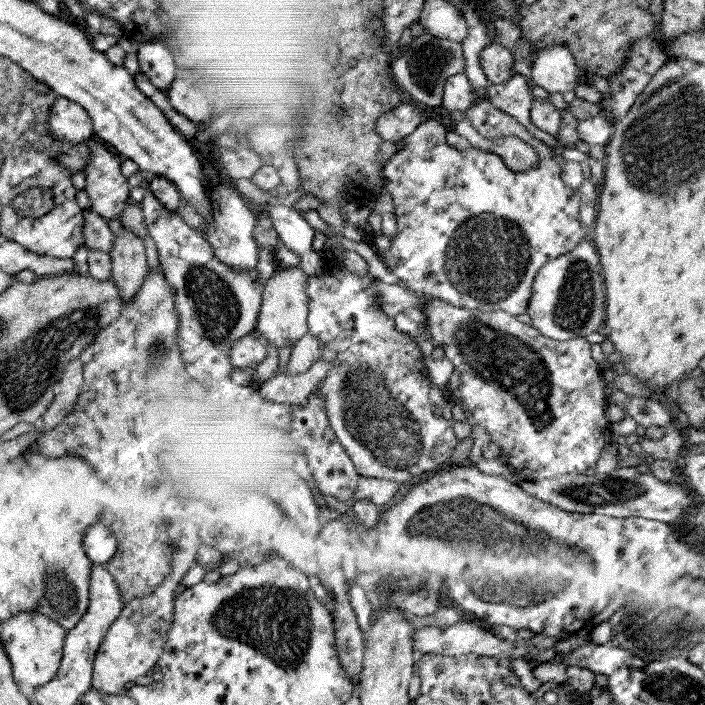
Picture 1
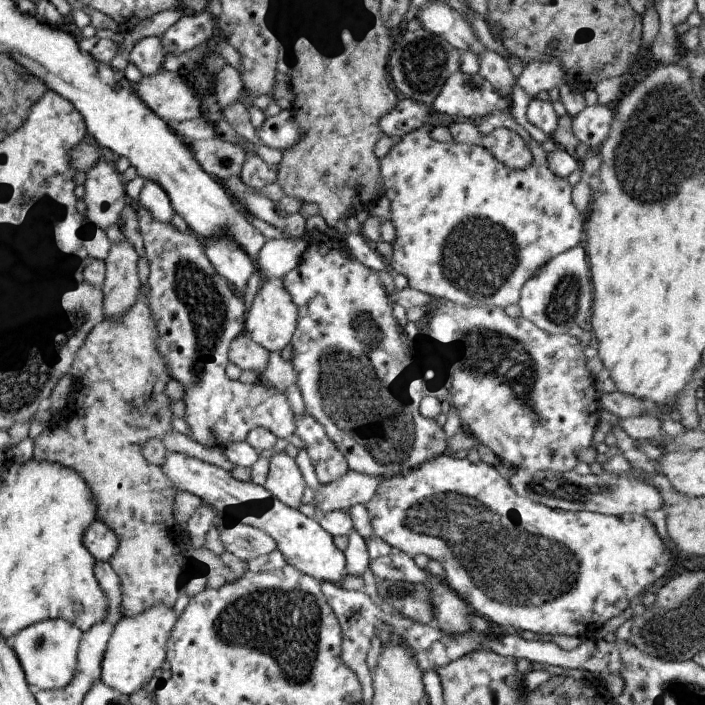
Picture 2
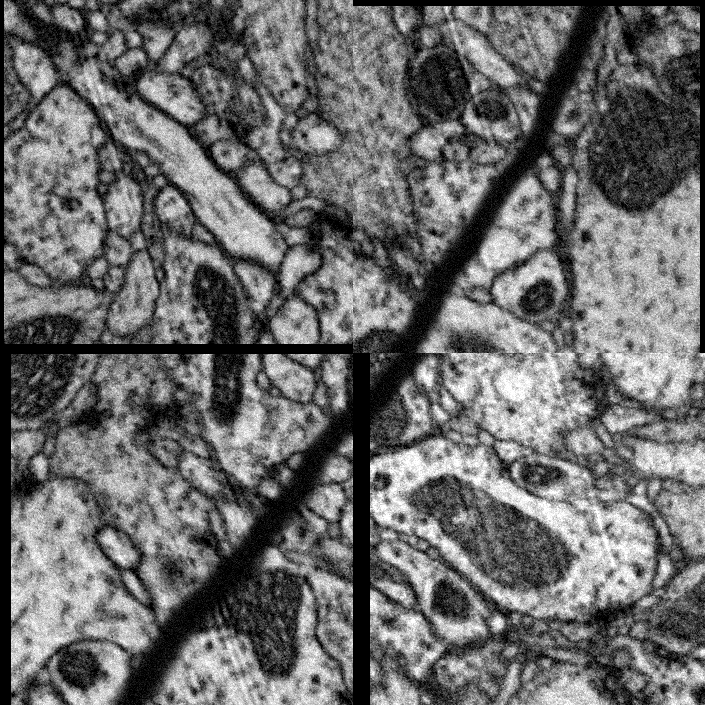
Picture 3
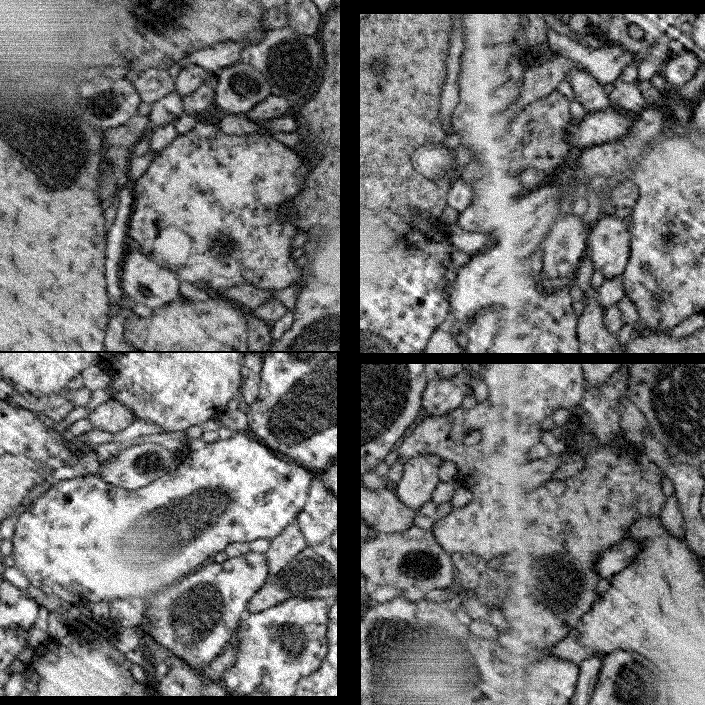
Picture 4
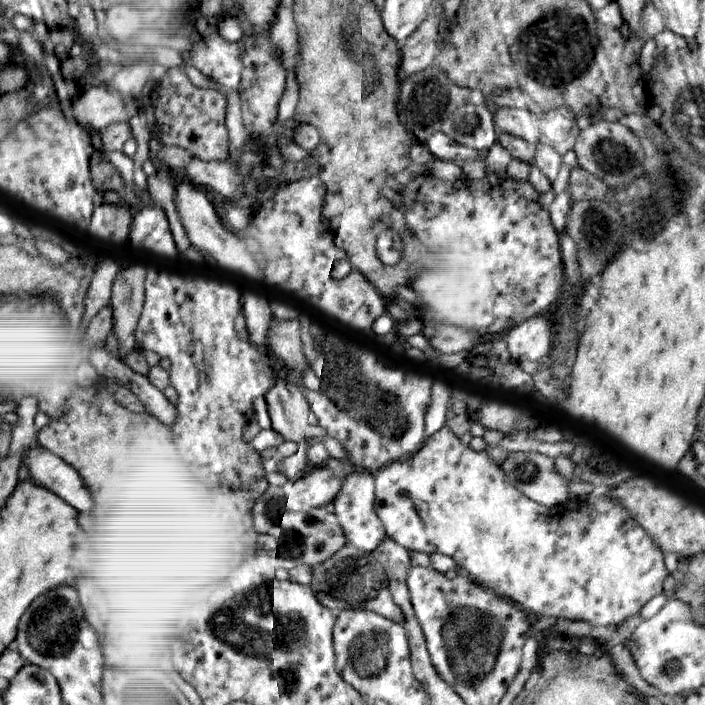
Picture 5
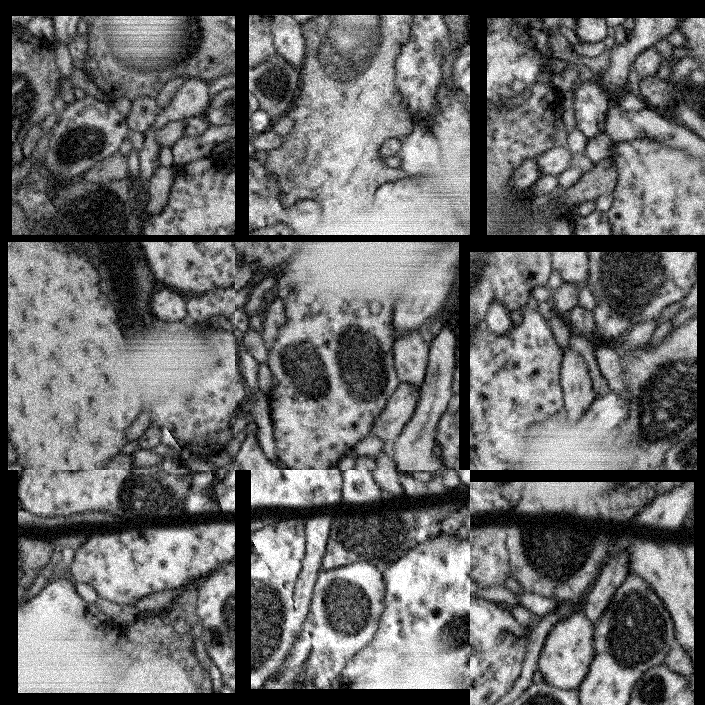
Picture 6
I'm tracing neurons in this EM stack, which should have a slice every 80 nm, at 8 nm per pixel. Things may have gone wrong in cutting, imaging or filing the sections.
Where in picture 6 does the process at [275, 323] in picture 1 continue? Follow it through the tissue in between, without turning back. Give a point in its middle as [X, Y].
[409, 352]

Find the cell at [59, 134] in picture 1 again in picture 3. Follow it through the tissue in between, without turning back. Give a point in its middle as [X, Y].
[46, 202]

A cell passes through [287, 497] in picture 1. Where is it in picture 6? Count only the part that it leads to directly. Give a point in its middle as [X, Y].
[412, 452]

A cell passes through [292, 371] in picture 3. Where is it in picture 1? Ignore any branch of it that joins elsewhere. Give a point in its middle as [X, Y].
[249, 351]

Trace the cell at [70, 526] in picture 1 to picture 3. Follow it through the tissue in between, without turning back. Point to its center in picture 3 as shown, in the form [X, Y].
[55, 581]

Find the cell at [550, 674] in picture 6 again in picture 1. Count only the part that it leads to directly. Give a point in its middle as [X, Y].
[133, 646]

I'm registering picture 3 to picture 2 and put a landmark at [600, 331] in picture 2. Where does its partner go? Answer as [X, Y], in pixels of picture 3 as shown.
[584, 329]

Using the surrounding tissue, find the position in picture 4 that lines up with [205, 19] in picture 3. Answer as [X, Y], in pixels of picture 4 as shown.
[557, 44]

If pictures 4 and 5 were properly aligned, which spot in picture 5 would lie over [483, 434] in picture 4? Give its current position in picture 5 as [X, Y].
[233, 369]

